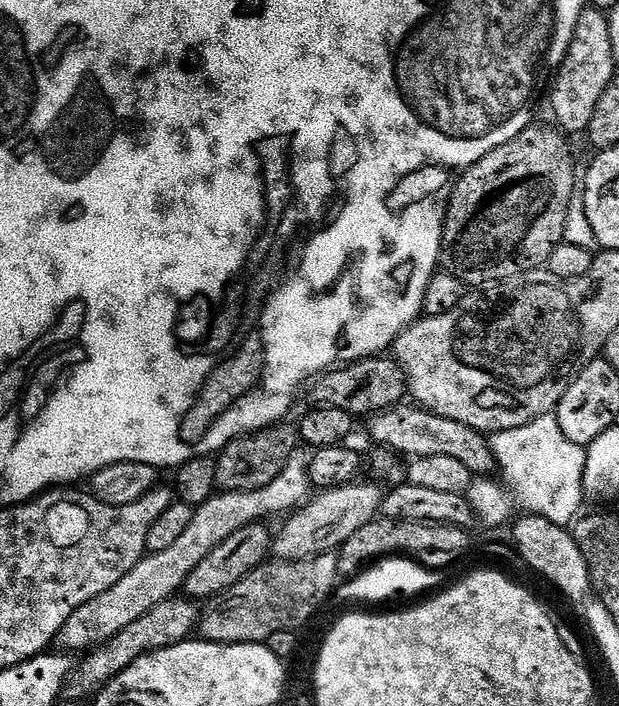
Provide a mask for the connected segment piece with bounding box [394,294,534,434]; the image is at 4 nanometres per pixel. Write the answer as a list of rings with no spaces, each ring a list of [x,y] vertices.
[[[512,294],[497,300],[483,300],[480,296],[465,295],[460,304],[450,314],[424,316],[415,324],[408,325],[394,345],[394,360],[404,373],[407,391],[419,407],[436,416],[460,422],[481,434],[495,434],[514,430],[512,425],[512,404],[522,410],[522,416],[529,423],[532,414],[532,396],[524,400],[510,400],[510,408],[500,408],[500,374],[488,370],[486,366],[470,366],[462,362],[456,354],[456,344],[460,340],[484,340],[490,336],[494,326],[508,316],[512,310]]]

